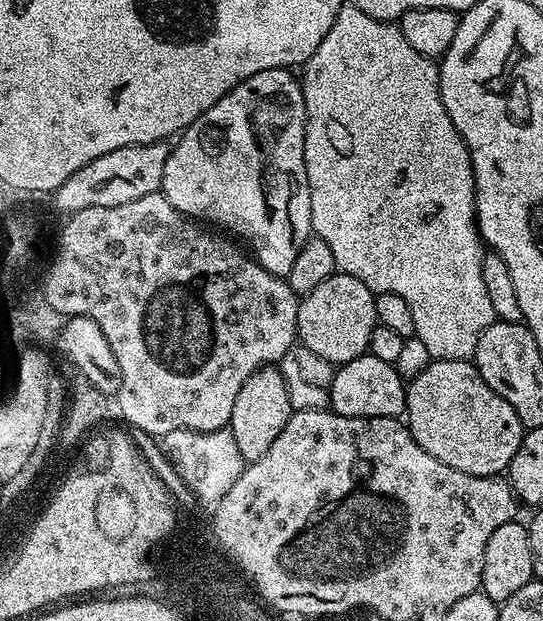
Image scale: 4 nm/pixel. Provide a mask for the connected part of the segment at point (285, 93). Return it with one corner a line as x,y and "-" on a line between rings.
283,67
255,73
231,88
219,101
215,101
215,105
211,105
211,109
204,111
192,125
180,132
179,138
176,140
178,143
172,144
167,161
163,165
163,181
160,190
160,194
165,195
167,201
171,201
171,205
175,205
175,209
179,209
179,213
188,215
190,219
200,221
202,224
212,225
214,228
236,237
248,248
258,265
278,277
289,276
291,265
295,265
295,257
299,257
299,249
303,249
303,245
309,240
313,230
311,189
307,185
307,165
305,164
305,98
301,92
298,76
295,77
293,74
292,70

